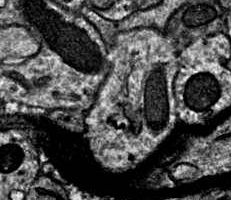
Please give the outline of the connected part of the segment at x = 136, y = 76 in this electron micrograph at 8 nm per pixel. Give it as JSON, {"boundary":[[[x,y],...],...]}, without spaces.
{"boundary":[[[139,28],[119,33],[113,46],[109,47],[110,72],[99,89],[92,108],[86,112],[86,132],[82,136],[101,166],[113,171],[124,171],[142,163],[179,122],[174,80],[179,70],[180,52],[177,52],[164,32],[155,28]]]}

